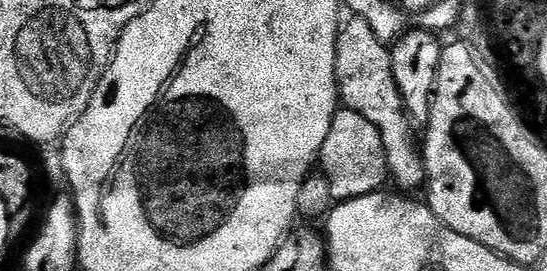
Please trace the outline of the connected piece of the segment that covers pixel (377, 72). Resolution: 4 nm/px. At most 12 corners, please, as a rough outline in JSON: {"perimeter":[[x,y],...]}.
{"perimeter":[[361,16],[336,35],[343,107],[382,134],[389,177],[426,180],[389,45]]}

